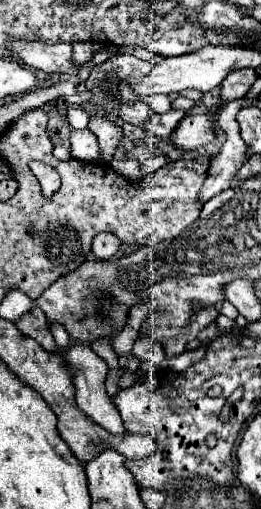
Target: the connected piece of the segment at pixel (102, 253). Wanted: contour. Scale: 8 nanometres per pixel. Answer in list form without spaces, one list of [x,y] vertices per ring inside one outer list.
[[[97,233],[93,237],[91,249],[93,249],[95,257],[107,261],[109,257],[113,257],[119,251],[119,245],[121,245],[121,241],[115,235],[111,235],[111,233]]]

